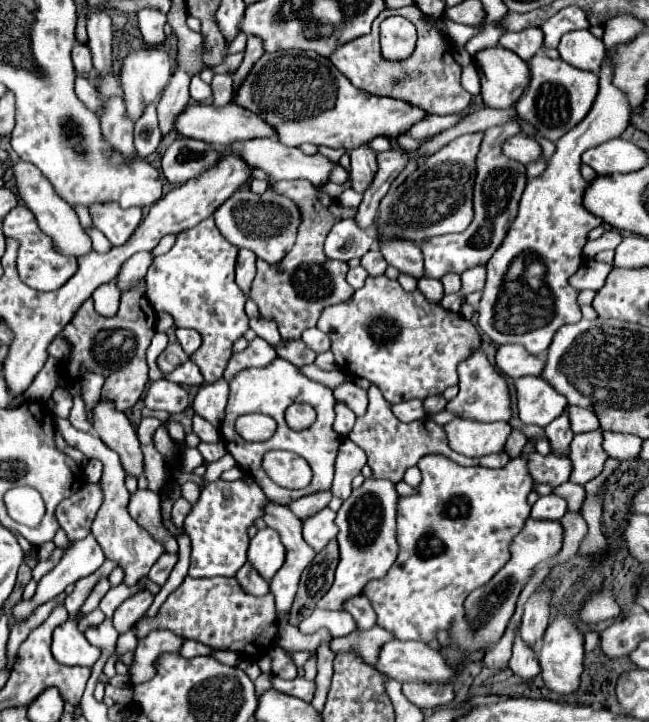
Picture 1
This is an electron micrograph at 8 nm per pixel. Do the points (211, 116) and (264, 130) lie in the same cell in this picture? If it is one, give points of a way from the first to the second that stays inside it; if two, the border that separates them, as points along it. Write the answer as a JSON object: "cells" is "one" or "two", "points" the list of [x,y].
{"cells":"one","points":[[237,120]]}

